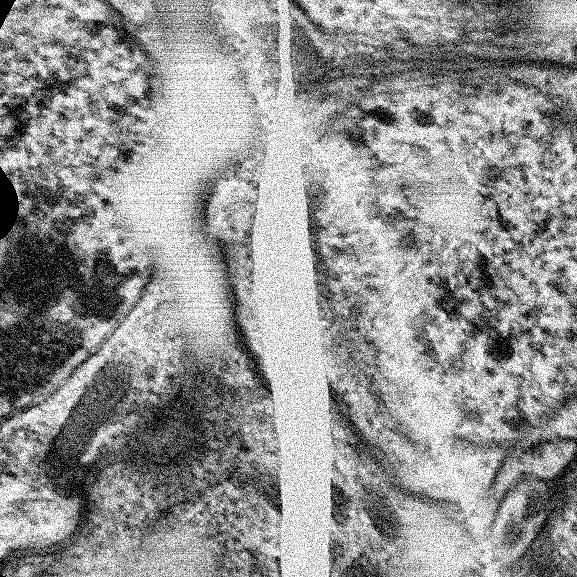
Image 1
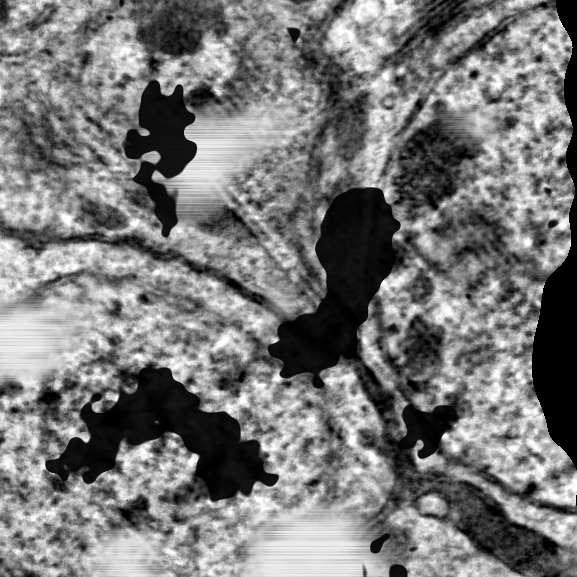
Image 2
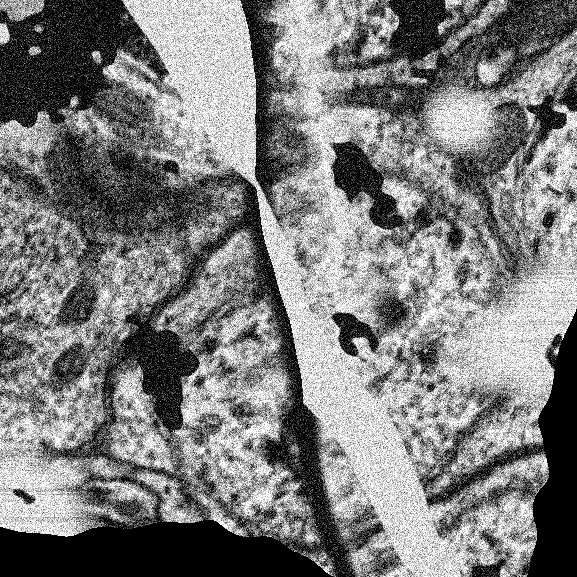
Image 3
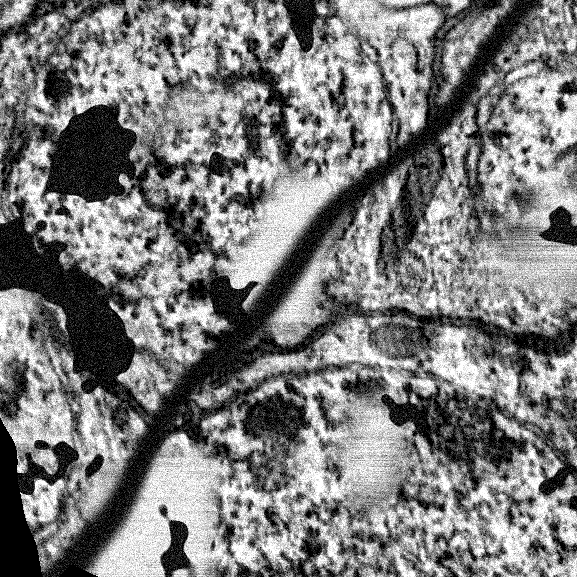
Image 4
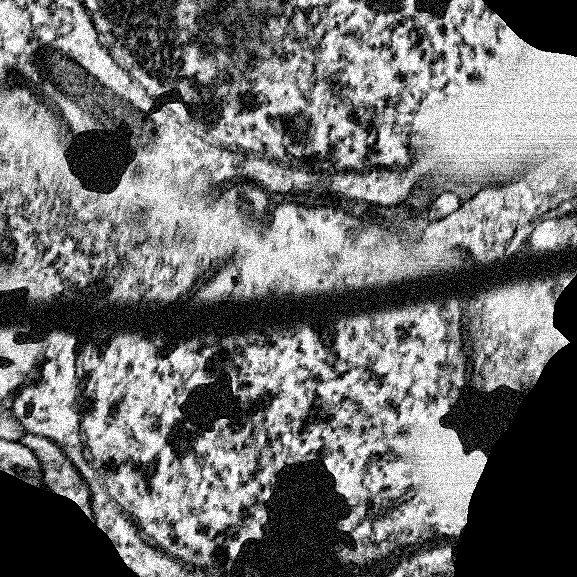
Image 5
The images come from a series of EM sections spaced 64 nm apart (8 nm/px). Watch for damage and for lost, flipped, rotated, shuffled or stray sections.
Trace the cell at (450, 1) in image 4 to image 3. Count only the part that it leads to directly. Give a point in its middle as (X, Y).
(103, 466)

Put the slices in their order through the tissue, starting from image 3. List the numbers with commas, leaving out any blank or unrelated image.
3, 1, 5, 2, 4

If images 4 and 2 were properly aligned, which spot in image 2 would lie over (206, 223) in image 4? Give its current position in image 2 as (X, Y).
(189, 466)

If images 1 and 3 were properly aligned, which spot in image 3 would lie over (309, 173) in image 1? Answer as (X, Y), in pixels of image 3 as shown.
(392, 153)

